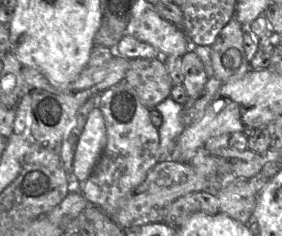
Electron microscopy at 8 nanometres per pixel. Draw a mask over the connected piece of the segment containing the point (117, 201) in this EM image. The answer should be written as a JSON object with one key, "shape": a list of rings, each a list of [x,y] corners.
{"shape":[[[122,79],[121,81],[119,81],[118,83],[109,87],[107,90],[101,93],[99,109],[101,110],[105,120],[107,143],[101,157],[99,158],[89,178],[82,184],[79,184],[79,192],[84,196],[84,198],[87,200],[89,204],[97,205],[108,216],[113,216],[118,211],[118,209],[124,204],[125,200],[145,180],[150,169],[159,162],[159,132],[158,132],[158,128],[156,128],[151,122],[150,109],[141,103],[141,101],[139,100],[136,94],[136,91],[124,79]]]}

